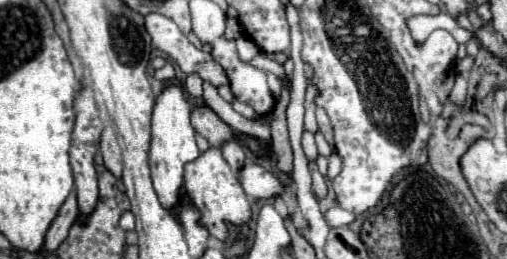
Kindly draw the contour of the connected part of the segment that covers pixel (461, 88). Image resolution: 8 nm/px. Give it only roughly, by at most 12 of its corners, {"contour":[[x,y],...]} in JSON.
{"contour":[[459,73],[449,101],[463,107],[467,99],[467,75]]}

